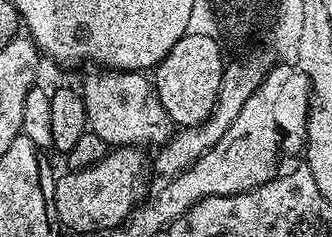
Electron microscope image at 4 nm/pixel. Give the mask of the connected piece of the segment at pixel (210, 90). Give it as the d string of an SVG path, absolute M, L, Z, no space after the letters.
M187 32L162 57L153 71L152 81L158 89L160 104L164 104L164 112L168 112L175 127L198 127L209 118L221 90L226 66L227 63L222 60L222 46L210 34Z

